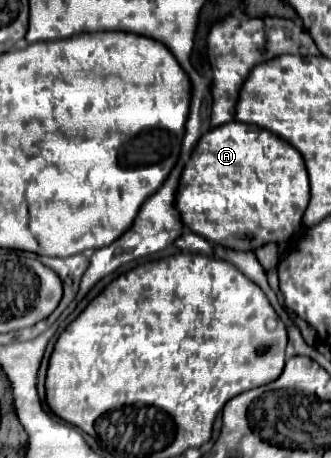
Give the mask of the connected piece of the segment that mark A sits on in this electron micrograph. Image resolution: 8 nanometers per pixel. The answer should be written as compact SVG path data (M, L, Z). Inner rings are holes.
M234 121L204 133L182 173L176 207L182 213L184 225L208 239L236 251L256 251L264 243L288 241L302 223L302 215L310 201L310 183L302 155L278 135Z

